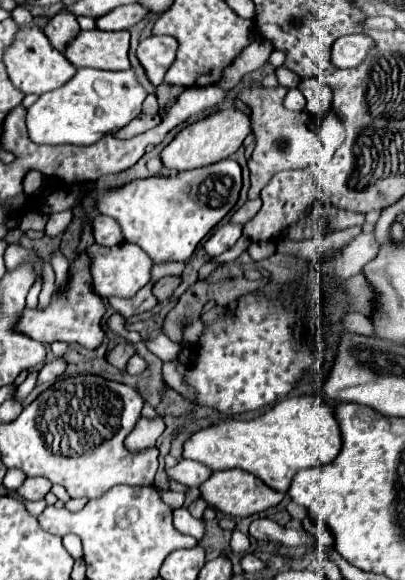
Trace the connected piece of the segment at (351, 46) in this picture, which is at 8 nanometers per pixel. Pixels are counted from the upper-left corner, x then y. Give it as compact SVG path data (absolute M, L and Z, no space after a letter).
M367 34L343 36L333 44L331 64L337 68L357 68L373 50L375 40Z

